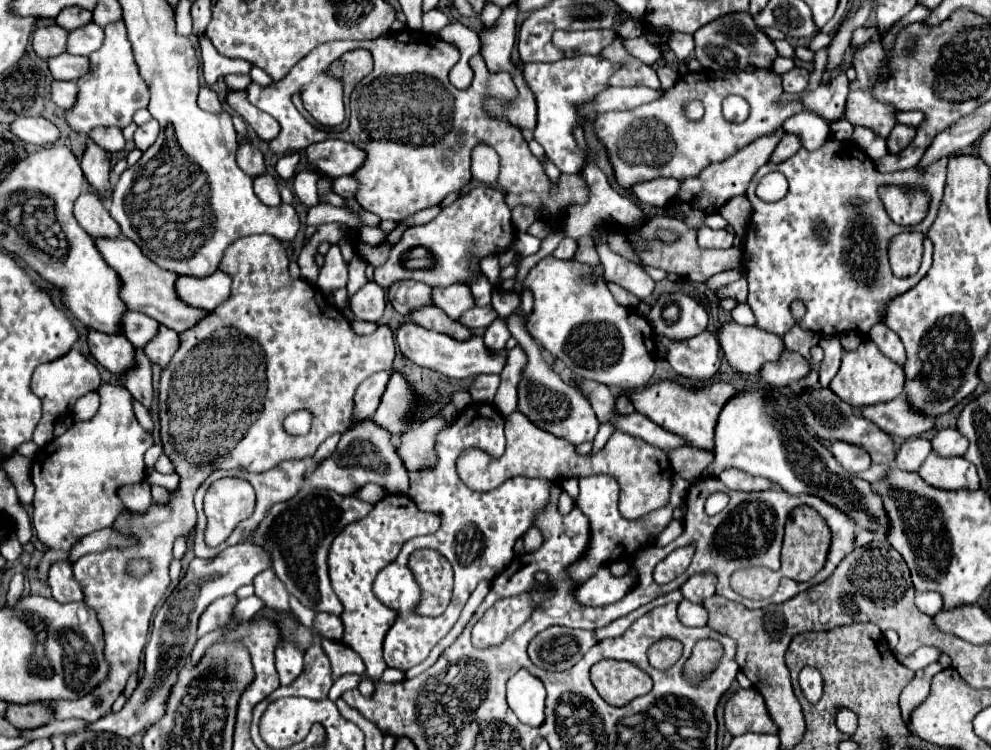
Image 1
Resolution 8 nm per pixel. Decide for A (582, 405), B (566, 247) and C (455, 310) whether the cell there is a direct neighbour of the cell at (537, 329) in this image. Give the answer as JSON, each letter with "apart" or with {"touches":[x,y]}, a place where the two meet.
{"A":{"touches":[532,336]},"B":{"touches":[560,258]},"C":"apart"}

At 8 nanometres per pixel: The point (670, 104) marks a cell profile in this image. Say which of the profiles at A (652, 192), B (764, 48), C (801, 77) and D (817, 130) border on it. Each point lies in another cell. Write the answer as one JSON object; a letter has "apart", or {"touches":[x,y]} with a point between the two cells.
{"A":{"touches":[656,178]},"B":{"touches":[734,71]},"C":{"touches":[781,83]},"D":{"touches":[790,116]}}

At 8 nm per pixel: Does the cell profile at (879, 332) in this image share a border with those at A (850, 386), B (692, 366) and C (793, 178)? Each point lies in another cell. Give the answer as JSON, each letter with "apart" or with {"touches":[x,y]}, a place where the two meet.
{"A":{"touches":[883,353]},"B":"apart","C":{"touches":[874,326]}}

